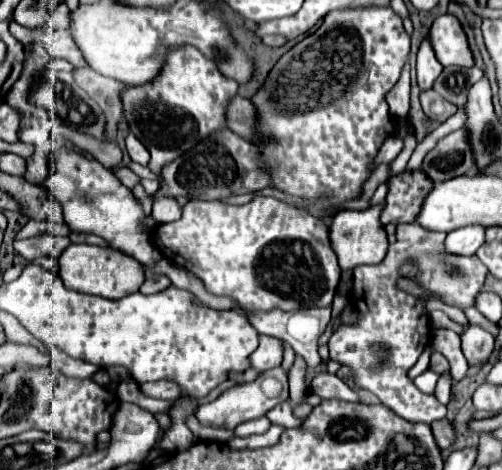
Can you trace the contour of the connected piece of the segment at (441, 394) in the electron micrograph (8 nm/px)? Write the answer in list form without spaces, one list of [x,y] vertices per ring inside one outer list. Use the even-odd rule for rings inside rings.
[[[439,378],[437,382],[437,388],[435,388],[435,398],[441,402],[441,404],[447,404],[449,402],[449,396],[451,396],[451,382],[447,382],[447,378]]]

